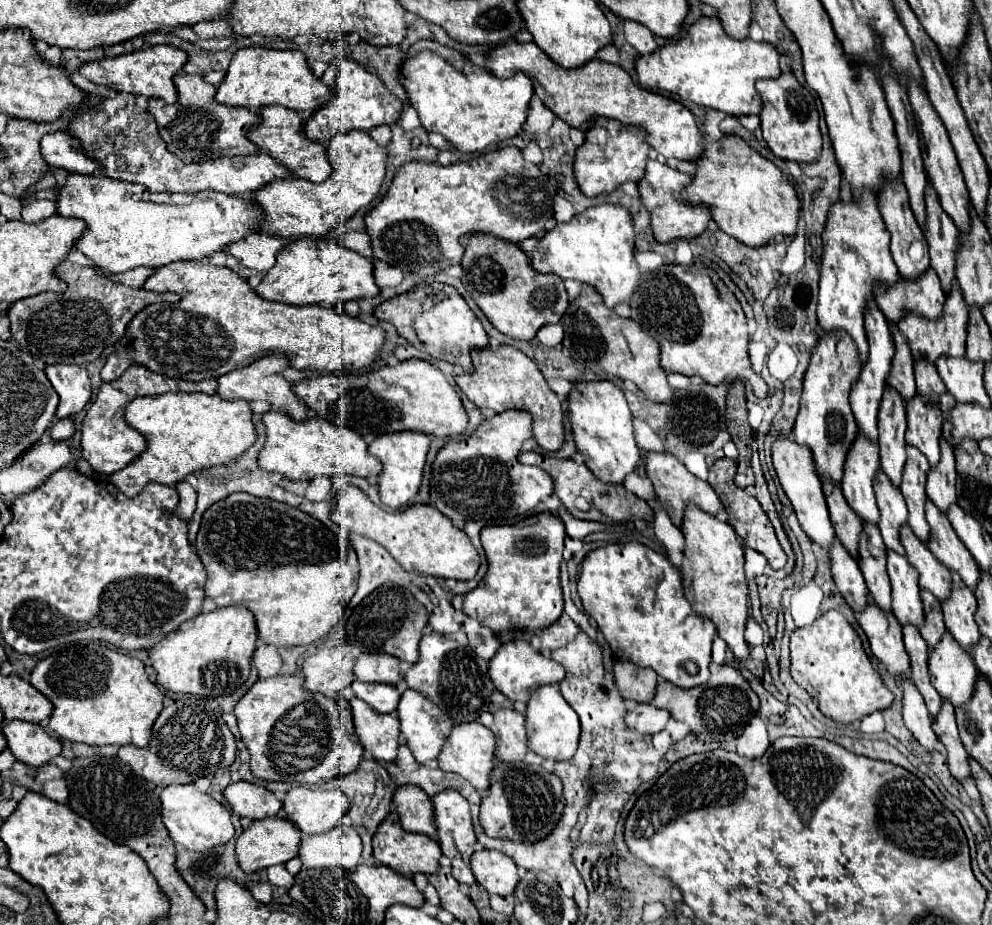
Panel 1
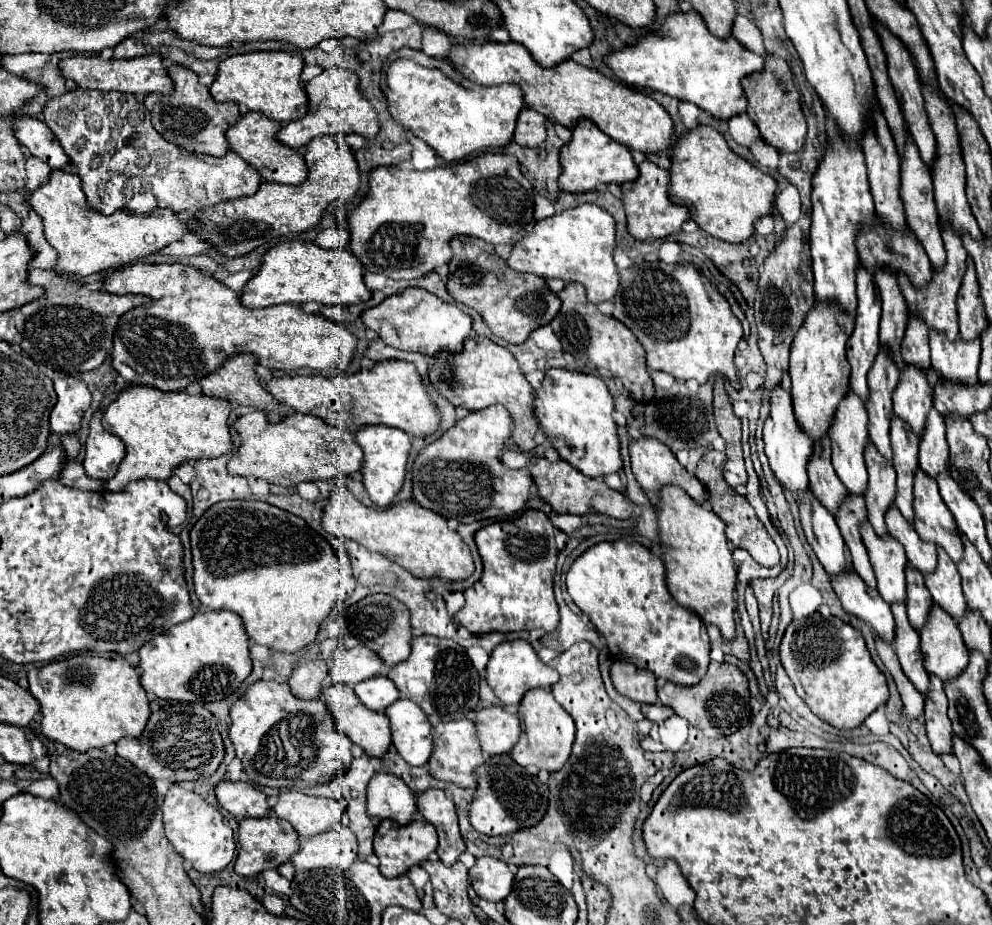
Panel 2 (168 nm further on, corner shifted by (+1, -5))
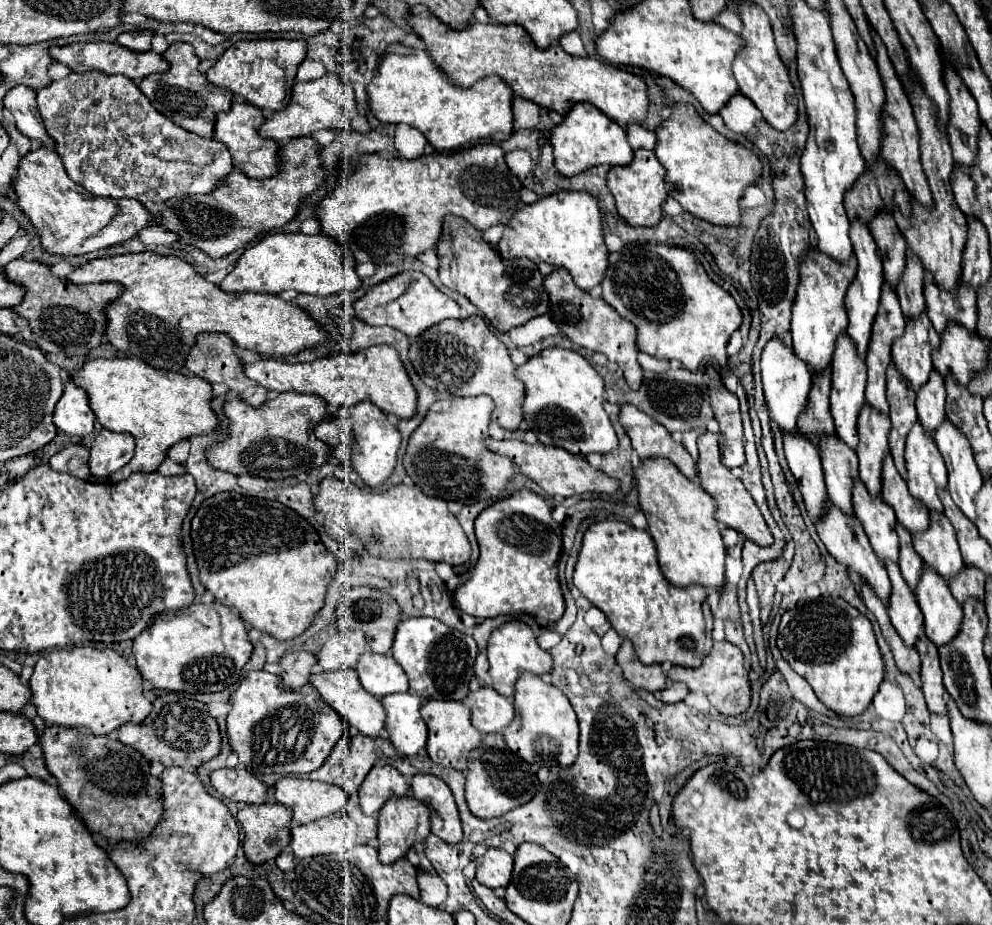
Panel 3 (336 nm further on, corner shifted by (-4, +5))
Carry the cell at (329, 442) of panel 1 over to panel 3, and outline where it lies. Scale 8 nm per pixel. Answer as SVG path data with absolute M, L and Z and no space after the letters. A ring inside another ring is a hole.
M295 391L279 393L263 407L251 407L241 399L225 401L223 413L229 419L229 437L207 447L207 461L213 469L233 475L255 475L263 479L295 477L299 471L311 471L327 463L331 449L315 439L315 425L329 417L325 401L317 395L301 395Z

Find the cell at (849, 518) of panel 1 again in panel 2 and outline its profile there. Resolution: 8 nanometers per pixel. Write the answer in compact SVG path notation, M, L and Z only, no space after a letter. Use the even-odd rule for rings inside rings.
M830 439L814 445L814 459L810 459L808 467L810 475L810 489L814 497L832 513L836 515L840 505L846 501L848 491L842 481L836 477L836 471L830 463Z

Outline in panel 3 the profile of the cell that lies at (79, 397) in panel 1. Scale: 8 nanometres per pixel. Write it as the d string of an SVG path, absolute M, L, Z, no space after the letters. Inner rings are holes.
M69 377L65 379L63 397L55 405L53 419L55 427L71 437L85 437L95 429L95 415L89 407L89 399Z

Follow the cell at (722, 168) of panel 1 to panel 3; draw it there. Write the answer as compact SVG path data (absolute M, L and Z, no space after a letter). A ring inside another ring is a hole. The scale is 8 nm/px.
M673 103L673 113L669 119L665 119L657 129L657 145L655 145L655 155L659 163L667 169L665 183L671 187L671 197L679 201L679 205L689 211L691 215L709 221L713 225L739 225L741 209L739 209L739 197L743 191L757 181L761 175L761 161L757 159L755 153L751 153L749 147L741 143L733 143L721 133L717 133L711 125L707 125L695 111L695 107L687 103Z

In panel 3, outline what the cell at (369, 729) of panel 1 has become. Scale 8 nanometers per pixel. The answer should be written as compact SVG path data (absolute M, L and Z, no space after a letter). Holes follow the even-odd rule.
M347 667L347 669L341 669L341 671L333 671L333 673L313 673L309 681L319 691L323 701L327 705L331 705L349 725L353 725L363 735L379 737L379 733L383 731L383 725L385 725L385 711L381 707L381 701L375 699L373 695L369 695L361 687L355 669Z

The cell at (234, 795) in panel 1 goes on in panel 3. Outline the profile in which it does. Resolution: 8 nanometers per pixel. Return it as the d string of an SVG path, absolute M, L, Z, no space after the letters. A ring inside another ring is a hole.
M217 769L209 775L211 787L237 803L265 803L267 799L267 785L261 783L253 773L247 769Z

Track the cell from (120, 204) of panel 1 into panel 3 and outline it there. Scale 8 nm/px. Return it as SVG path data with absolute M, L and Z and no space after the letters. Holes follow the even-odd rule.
M41 147L21 157L17 173L13 177L13 191L17 195L17 207L29 217L39 233L41 245L55 255L85 255L97 249L123 243L149 225L151 213L135 199L105 199L87 193L75 185L61 167L59 155Z

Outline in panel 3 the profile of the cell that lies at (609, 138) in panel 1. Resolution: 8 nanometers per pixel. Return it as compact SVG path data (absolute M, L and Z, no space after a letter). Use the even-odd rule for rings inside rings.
M587 103L575 105L563 117L563 121L551 129L549 141L555 155L555 167L565 177L573 177L597 165L609 165L609 167L629 165L629 161L633 159L633 149L627 141L625 129L619 127L615 121L611 121L607 115L599 113L595 105L587 105Z

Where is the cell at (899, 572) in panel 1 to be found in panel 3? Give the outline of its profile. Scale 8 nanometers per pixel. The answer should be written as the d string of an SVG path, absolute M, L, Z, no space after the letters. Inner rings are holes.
M855 479L853 483L853 513L861 519L877 557L897 563L899 537L895 533L895 511L891 505L881 501L881 497L869 495L861 479Z

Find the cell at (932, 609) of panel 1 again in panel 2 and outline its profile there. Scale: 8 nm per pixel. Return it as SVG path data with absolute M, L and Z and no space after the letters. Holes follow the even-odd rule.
M908 565L906 579L908 579L908 585L906 585L908 587L908 619L910 619L910 625L916 631L920 631L928 621L934 601L932 601L930 593L926 591L924 577L918 575L914 571L914 567L910 567L910 565Z

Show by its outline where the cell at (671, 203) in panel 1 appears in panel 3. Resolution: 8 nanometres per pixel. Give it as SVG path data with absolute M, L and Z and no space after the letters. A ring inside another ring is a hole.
M637 149L635 157L625 167L611 167L607 173L607 187L615 199L615 207L621 219L625 219L629 225L637 227L653 227L661 221L661 203L669 195L669 187L665 183L665 167L657 161L655 151Z

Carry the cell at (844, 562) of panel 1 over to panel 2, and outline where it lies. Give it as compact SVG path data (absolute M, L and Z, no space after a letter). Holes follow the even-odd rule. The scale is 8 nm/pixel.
M808 493L800 503L800 519L804 533L808 533L808 543L818 561L824 565L826 573L830 577L838 577L850 571L846 543L842 543L836 519L818 503L818 499L814 499L812 493Z

